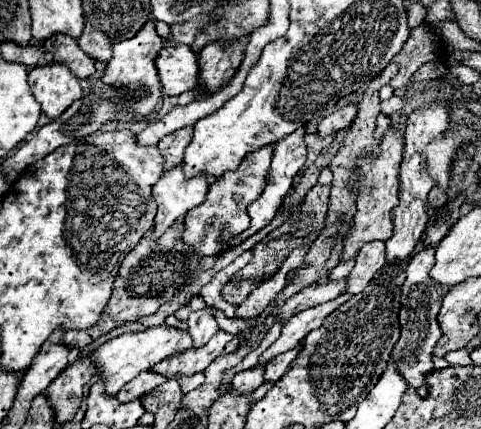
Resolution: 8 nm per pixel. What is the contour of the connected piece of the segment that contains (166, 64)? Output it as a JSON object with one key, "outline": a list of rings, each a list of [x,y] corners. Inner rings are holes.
{"outline":[[[165,47],[155,59],[155,67],[165,95],[181,95],[197,87],[197,55],[187,47]]]}

